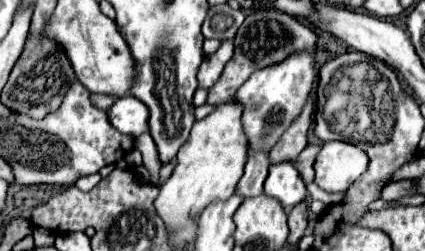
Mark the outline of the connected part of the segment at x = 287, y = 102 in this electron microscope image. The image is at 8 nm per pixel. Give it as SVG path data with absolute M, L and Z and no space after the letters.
M308 49L290 53L284 61L264 67L250 75L250 79L234 95L234 99L244 105L242 123L244 131L248 131L250 151L254 151L254 147L272 147L276 139L280 139L282 131L288 129L288 123L292 123L292 119L300 113L300 107L304 105L304 99L312 91L314 81L316 81L316 61L314 53Z

